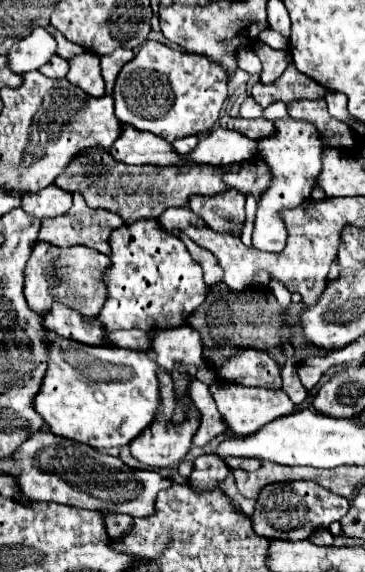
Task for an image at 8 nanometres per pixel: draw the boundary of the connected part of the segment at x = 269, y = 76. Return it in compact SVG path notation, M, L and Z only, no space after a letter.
M258 44L256 46L256 54L262 62L262 74L260 74L260 82L274 82L280 72L284 72L284 68L288 66L288 52L286 50L272 50L266 44Z

